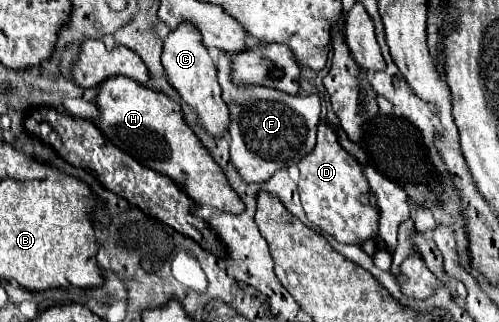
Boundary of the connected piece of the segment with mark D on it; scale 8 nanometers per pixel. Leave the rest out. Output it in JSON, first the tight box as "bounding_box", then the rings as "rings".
{"bounding_box":[299,123,379,245],"rings":[[[319,123],[317,145],[305,159],[301,159],[299,171],[301,203],[313,225],[333,235],[339,243],[359,245],[377,235],[379,207],[375,203],[375,195],[369,191],[361,165],[339,145],[335,131],[327,123]]]}

